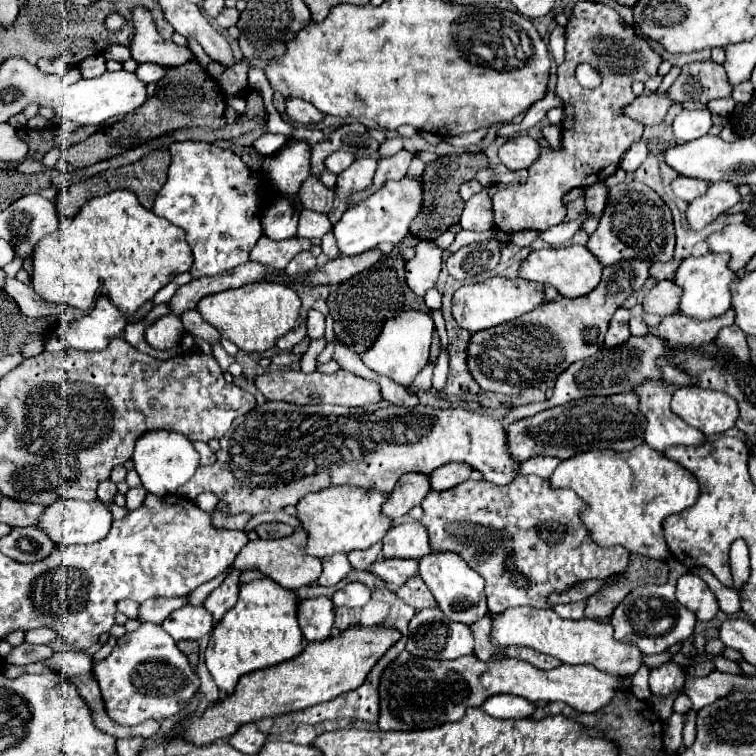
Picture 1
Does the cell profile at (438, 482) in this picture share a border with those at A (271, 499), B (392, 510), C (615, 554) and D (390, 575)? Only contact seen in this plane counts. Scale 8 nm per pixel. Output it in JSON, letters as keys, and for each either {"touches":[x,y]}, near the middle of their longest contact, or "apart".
{"A":{"touches":[451,462]},"B":{"touches":[428,482]},"C":{"touches":[450,487]},"D":"apart"}

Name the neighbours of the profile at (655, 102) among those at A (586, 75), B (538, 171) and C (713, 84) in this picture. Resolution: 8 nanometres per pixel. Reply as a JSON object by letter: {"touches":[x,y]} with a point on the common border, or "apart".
{"A":"apart","B":{"touches":[631,117]},"C":{"touches":[670,97]}}

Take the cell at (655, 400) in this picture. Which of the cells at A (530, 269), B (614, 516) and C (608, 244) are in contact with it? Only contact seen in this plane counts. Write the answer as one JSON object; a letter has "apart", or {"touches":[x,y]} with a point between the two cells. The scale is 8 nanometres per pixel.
{"A":"apart","B":{"touches":[652,447]},"C":"apart"}

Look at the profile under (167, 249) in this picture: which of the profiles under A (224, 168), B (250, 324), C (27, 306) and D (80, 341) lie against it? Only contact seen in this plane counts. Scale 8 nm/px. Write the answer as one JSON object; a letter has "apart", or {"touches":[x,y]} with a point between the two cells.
{"A":{"touches":[184,232]},"B":"apart","C":{"touches":[43,297]},"D":{"touches":[111,303]}}

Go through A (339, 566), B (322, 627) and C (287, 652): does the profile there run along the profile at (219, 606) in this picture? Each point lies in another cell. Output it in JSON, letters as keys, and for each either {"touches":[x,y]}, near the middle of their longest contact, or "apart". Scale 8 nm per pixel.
{"A":"apart","B":"apart","C":{"touches":[233,606]}}

